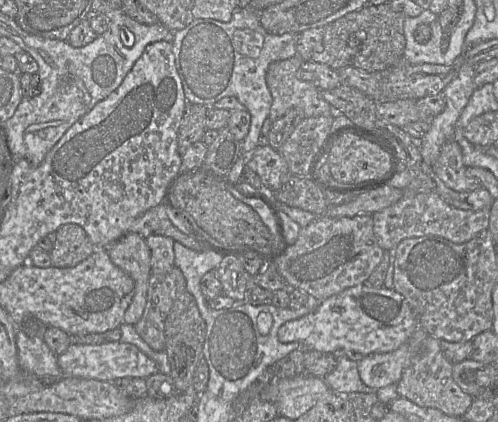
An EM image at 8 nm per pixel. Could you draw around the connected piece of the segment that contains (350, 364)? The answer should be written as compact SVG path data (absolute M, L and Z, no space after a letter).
M336 355L337 365L322 377L329 388L341 395L352 392L375 393L377 389L367 386L358 373L358 362L346 355Z

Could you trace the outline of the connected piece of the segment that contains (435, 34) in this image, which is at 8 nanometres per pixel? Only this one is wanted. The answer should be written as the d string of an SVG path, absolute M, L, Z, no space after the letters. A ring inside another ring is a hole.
M426 9L417 17L405 17L404 36L406 43L403 59L411 64L451 65L452 59L445 60L445 57L442 56L442 43L444 51L447 48L448 34L443 32L437 19L438 15ZM424 24L430 25L431 36L426 43L421 44L415 40L415 31L418 26Z

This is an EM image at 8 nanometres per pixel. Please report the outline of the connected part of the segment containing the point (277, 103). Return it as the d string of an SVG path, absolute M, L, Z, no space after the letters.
M295 55L292 58L271 63L266 73L266 84L272 96L269 119L273 122L283 116L289 109L302 110L305 117L337 115L334 108L319 93L319 88L312 82L298 79L298 71L303 60Z

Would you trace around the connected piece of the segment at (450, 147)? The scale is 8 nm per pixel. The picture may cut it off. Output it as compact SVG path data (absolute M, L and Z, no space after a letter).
M453 139L441 148L433 170L448 187L457 192L470 192L482 187L477 178L467 174L461 147Z

